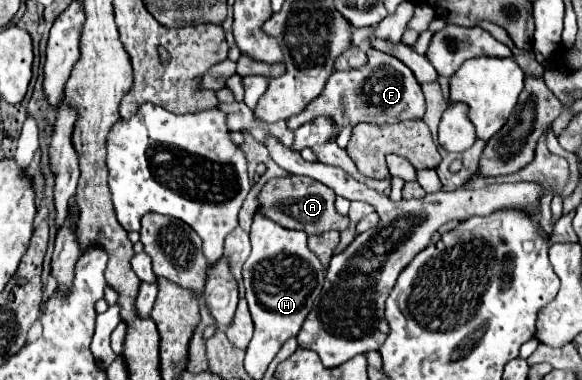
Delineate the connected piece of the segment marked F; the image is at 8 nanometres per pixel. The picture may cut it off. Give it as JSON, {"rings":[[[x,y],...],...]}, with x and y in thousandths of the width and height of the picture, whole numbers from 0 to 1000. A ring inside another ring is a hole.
{"rings":[[[631,129],[631,171],[610,187],[576,187],[552,239],[548,261],[538,261],[514,303],[500,308],[493,329],[500,339],[517,334],[527,318],[538,318],[548,303],[569,308],[582,318],[582,334],[613,329],[613,324],[679,324],[706,308],[727,308],[730,255],[723,245],[723,224],[716,218],[710,187],[679,155],[668,139]]]}

